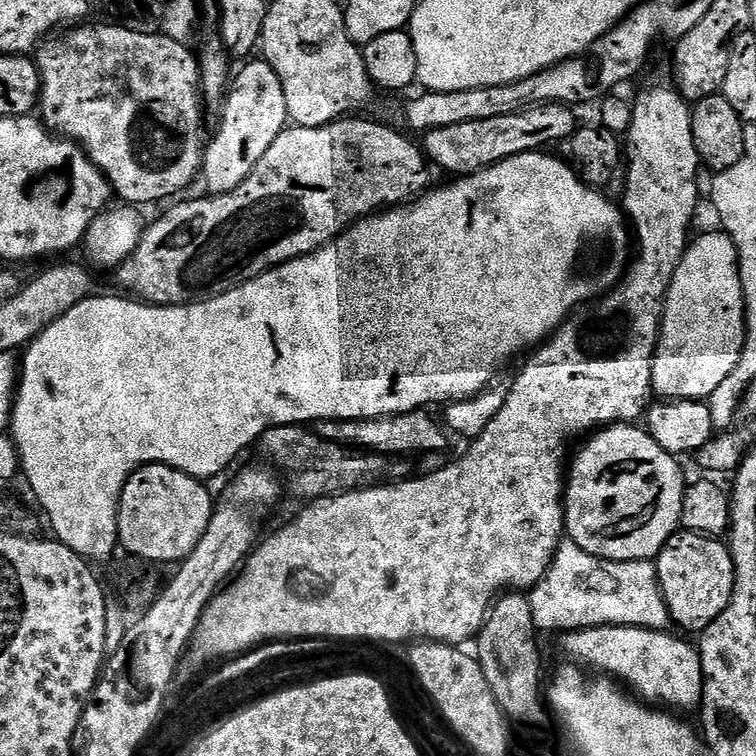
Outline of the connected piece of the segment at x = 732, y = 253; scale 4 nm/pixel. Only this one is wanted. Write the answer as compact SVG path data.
M715 230L716 232L708 232L705 236L700 236L689 243L688 249L684 251L684 257L672 279L672 284L668 288L668 298L664 302L664 320L660 323L660 338L656 342L656 354L652 357L652 390L657 397L663 398L665 401L674 400L702 400L707 401L710 394L714 394L714 390L718 390L721 382L726 382L730 370L734 370L734 366L738 366L738 358L744 349L744 291L742 290L742 282L740 281L740 259L736 253L736 247L727 232L723 230Z

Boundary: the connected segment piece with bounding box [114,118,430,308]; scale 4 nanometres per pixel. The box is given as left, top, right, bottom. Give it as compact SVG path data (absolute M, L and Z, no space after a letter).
M341 118L317 128L289 126L274 138L274 146L262 154L258 166L254 166L250 178L246 178L238 190L221 196L204 194L201 200L181 199L176 202L181 204L173 203L169 212L162 213L152 225L149 223L143 229L137 248L115 270L114 277L125 288L123 291L133 292L128 294L137 301L161 308L197 304L200 300L221 296L226 290L288 260L318 251L365 216L407 205L429 187L430 161L417 141L415 144L407 140L412 138L395 127L352 119L356 118Z

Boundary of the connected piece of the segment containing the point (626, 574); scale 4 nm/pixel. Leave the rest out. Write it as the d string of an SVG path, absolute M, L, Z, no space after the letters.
M567 538L561 540L548 573L531 589L530 599L534 622L541 633L557 628L560 634L567 634L581 628L609 626L664 630L670 624L653 561L602 560L586 554L586 550Z

